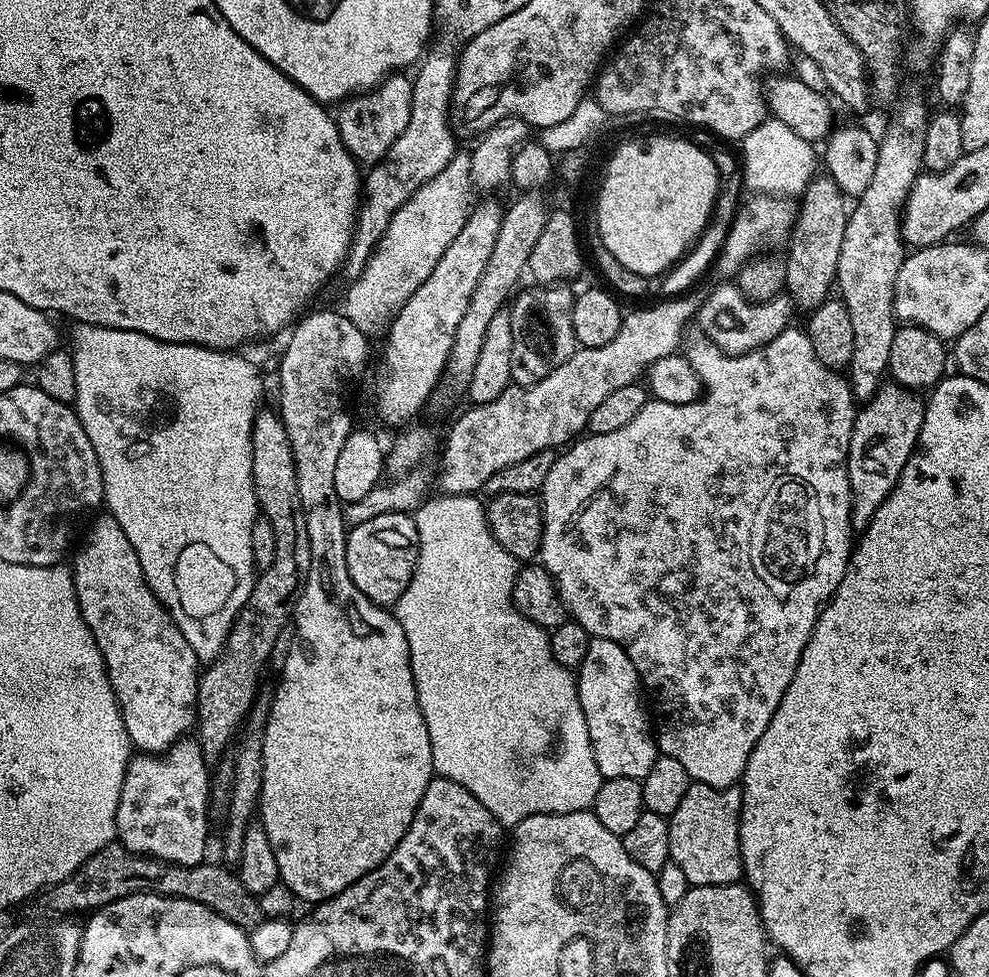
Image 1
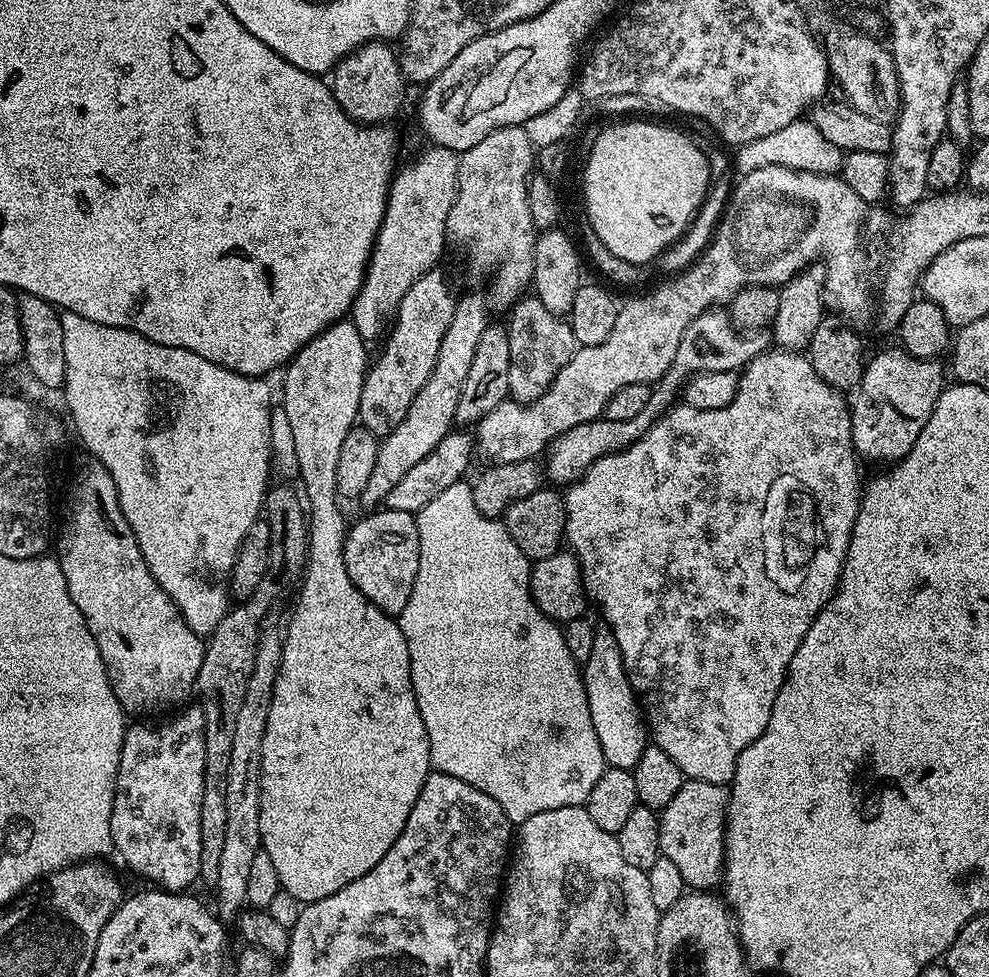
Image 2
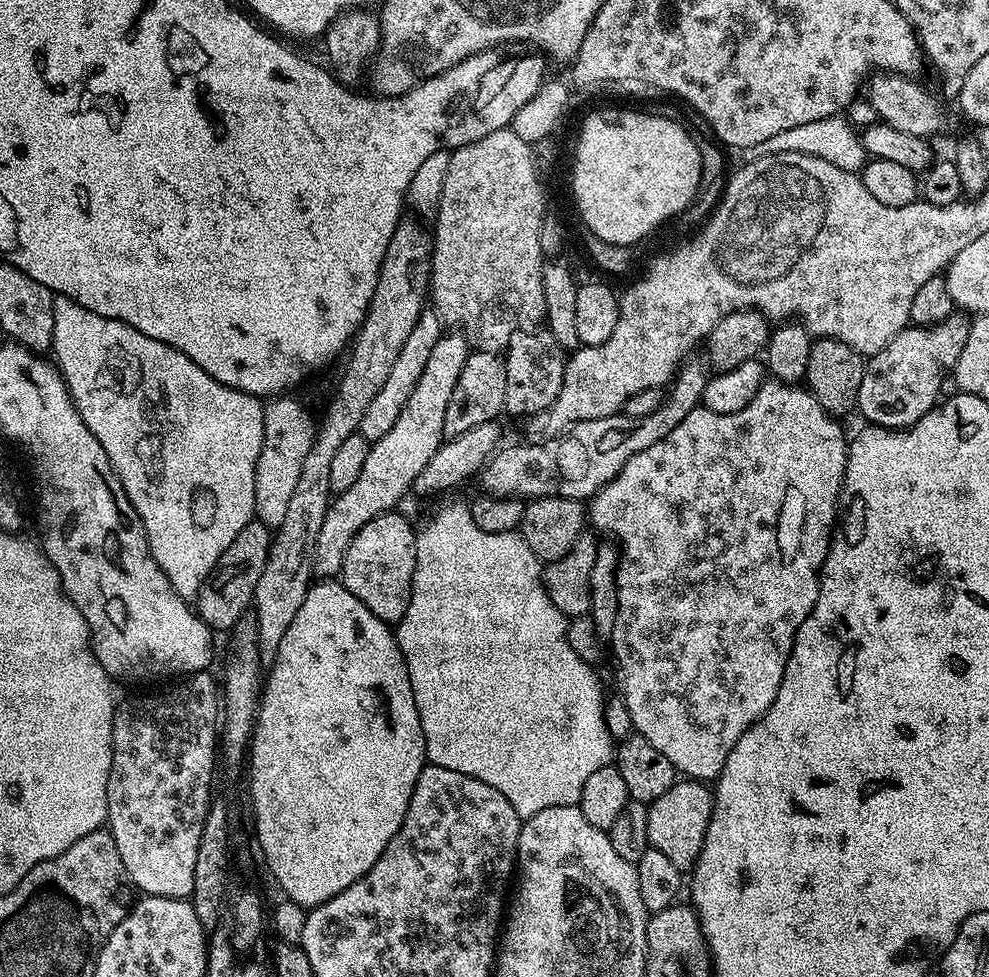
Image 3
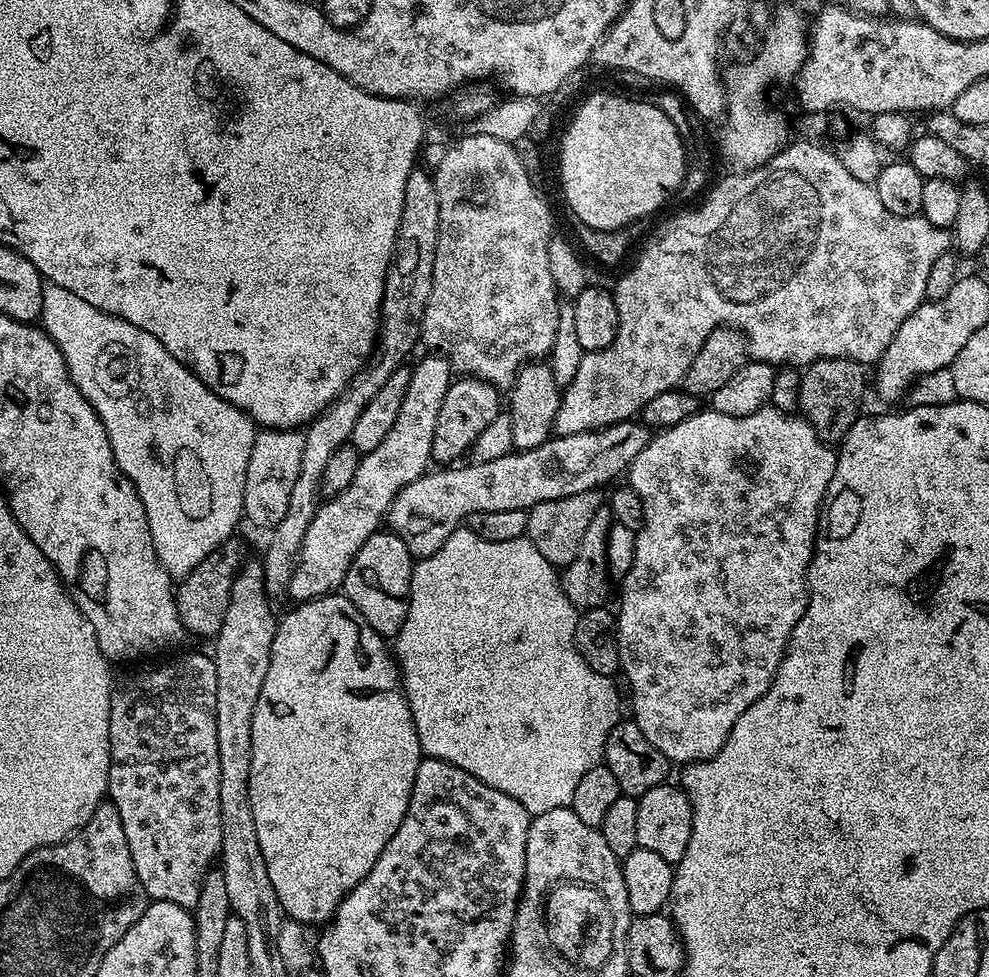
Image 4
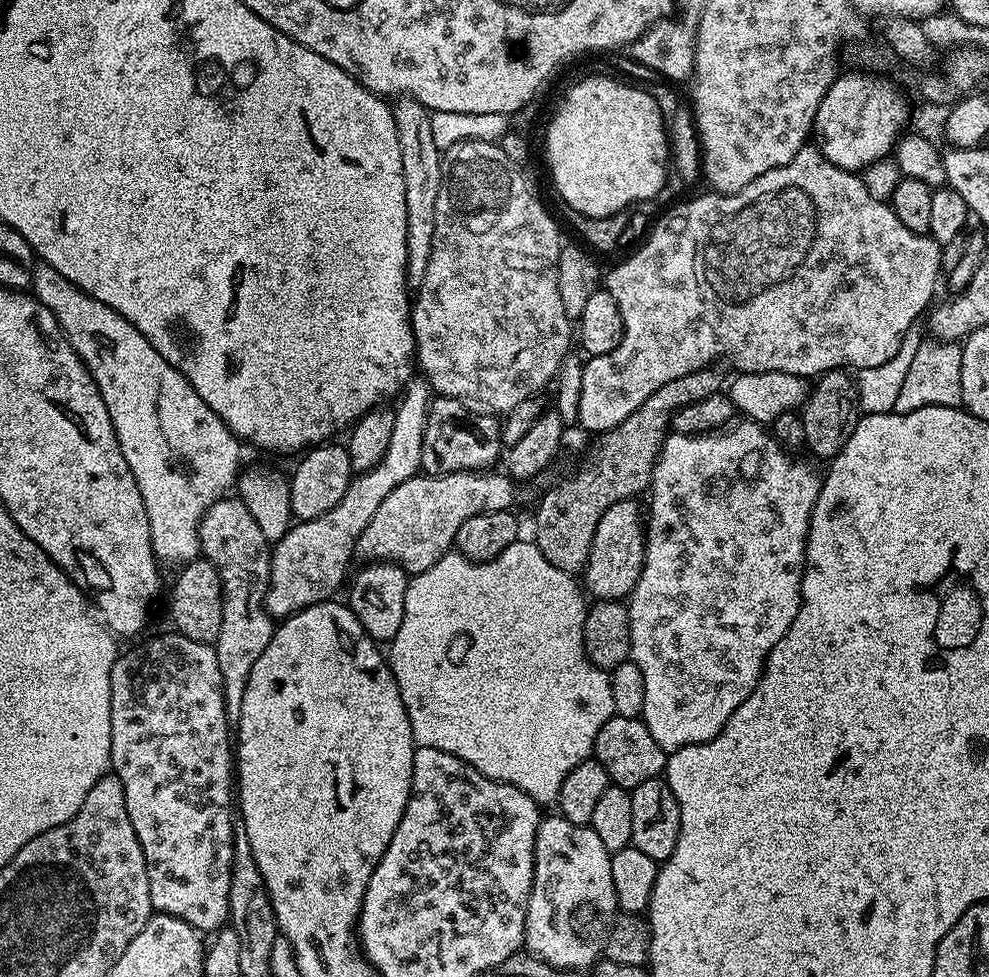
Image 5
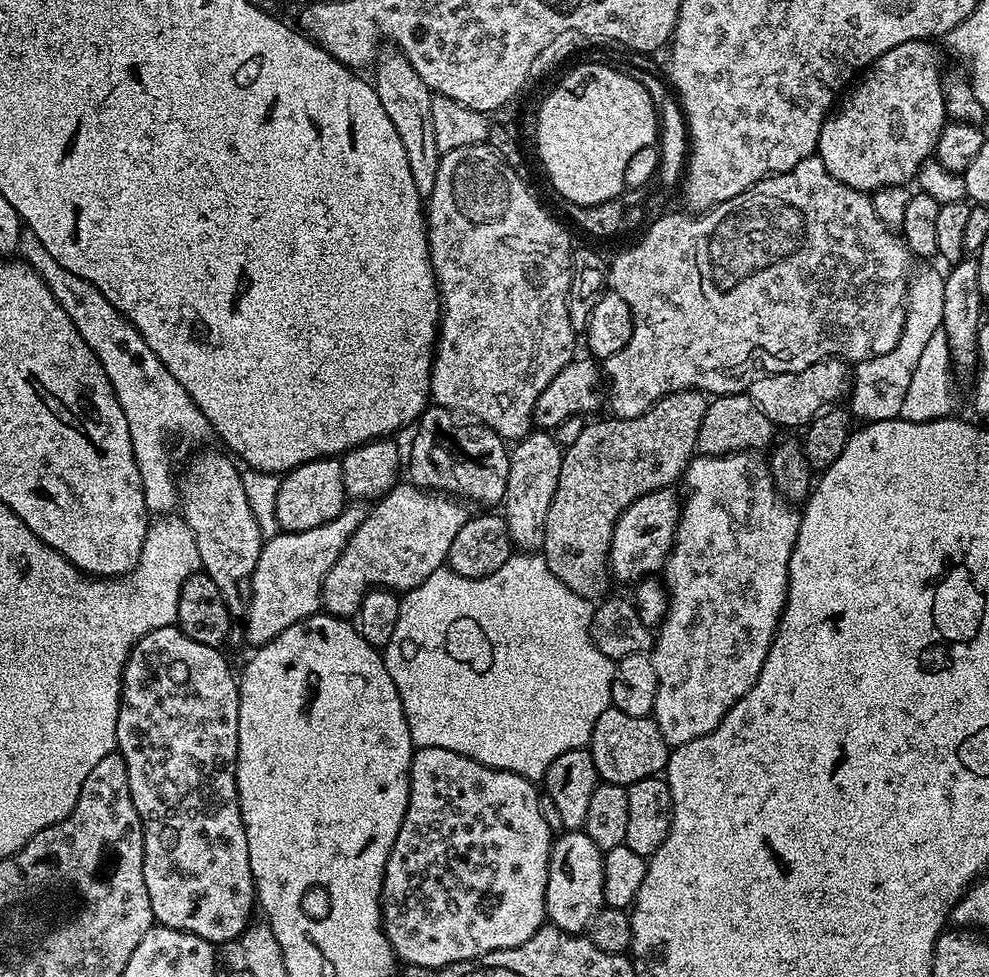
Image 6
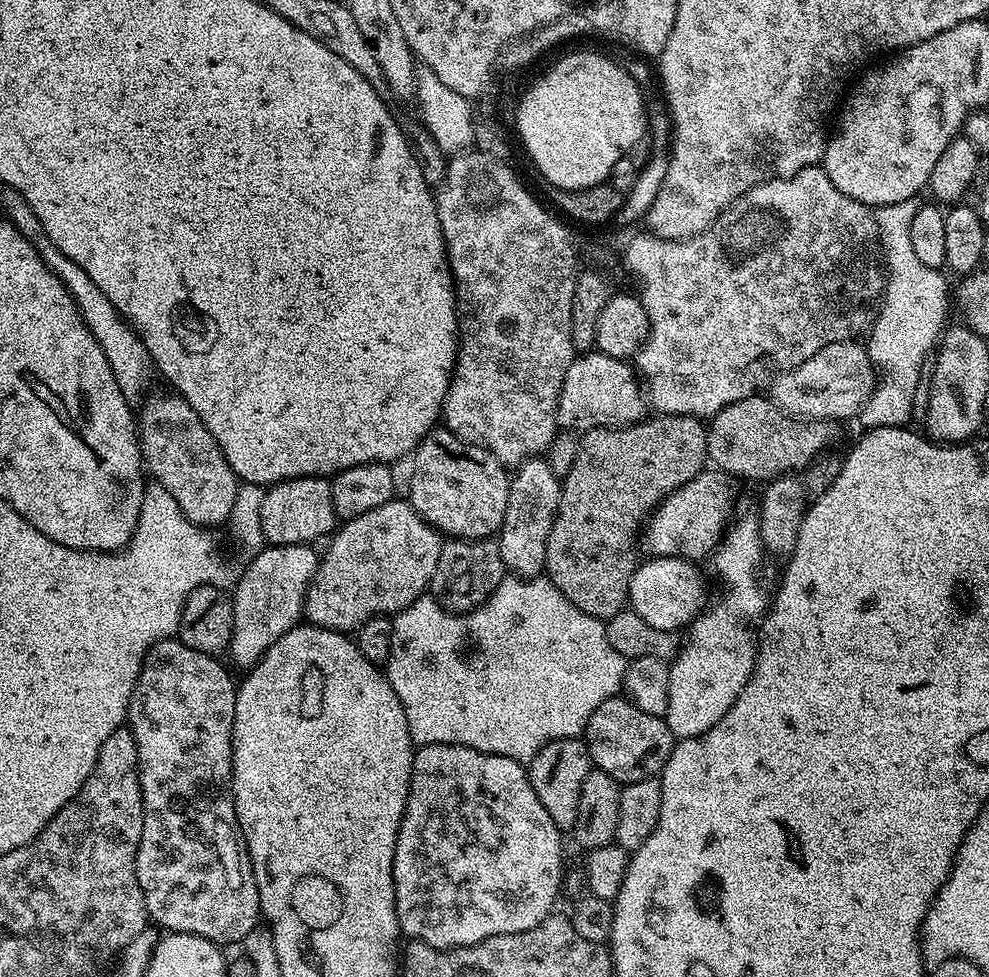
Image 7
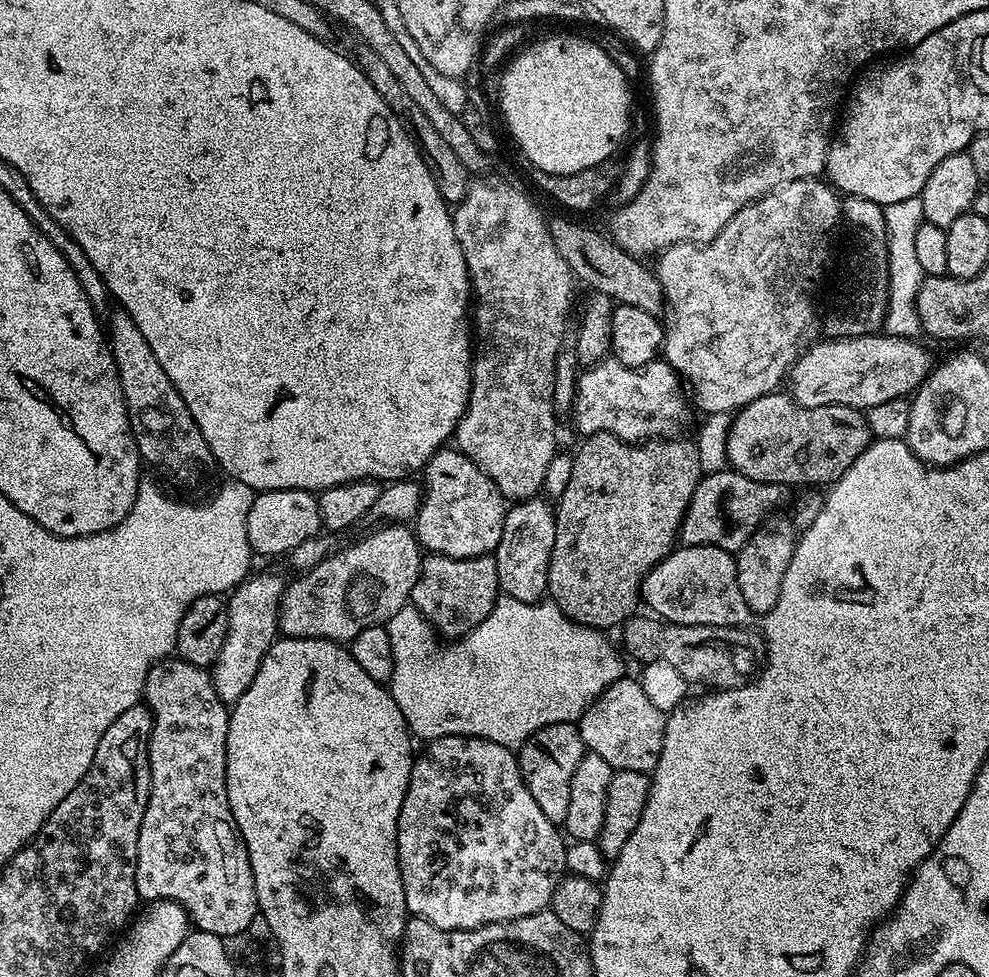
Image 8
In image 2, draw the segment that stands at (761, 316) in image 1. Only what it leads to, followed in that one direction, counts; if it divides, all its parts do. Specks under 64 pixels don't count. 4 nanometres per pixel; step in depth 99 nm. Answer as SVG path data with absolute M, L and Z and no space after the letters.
M719 307L698 314L698 318L694 318L694 322L686 326L686 334L682 334L682 342L678 342L674 362L670 362L664 377L656 381L650 394L650 402L646 402L638 418L630 418L626 422L597 418L582 426L574 426L566 430L566 434L562 434L546 449L547 479L549 476L553 480L549 481L556 486L573 484L584 475L591 464L598 462L598 458L602 458L607 452L621 452L623 448L630 447L634 442L638 442L638 438L645 436L656 425L657 420L665 416L681 399L684 385L691 376L697 376L699 372L739 373L755 356L761 356L763 352L769 351L769 348L770 336L767 331L743 333L733 328L727 311Z

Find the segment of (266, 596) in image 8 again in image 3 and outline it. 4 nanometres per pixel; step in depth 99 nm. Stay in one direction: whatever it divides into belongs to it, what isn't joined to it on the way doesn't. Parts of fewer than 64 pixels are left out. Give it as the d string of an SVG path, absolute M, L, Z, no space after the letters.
M460 330L445 331L434 345L430 358L426 361L426 370L422 370L422 378L418 378L418 383L414 385L414 390L410 398L406 398L406 406L402 406L402 414L398 414L398 419L394 421L394 427L390 434L382 438L371 441L368 453L366 454L366 466L362 466L362 475L350 486L350 490L339 493L333 499L326 522L322 522L322 530L318 530L318 542L314 546L312 555L312 567L315 575L320 578L332 578L339 573L346 558L346 550L350 550L350 542L354 542L354 534L366 526L374 518L378 518L384 512L393 511L396 504L404 495L412 492L412 483L418 474L422 474L422 469L426 467L426 462L434 458L434 450L444 443L446 437L444 426L446 424L446 406L450 406L450 398L454 395L454 386L458 386L458 374L462 374L462 366L466 366L466 358L470 351L468 337Z

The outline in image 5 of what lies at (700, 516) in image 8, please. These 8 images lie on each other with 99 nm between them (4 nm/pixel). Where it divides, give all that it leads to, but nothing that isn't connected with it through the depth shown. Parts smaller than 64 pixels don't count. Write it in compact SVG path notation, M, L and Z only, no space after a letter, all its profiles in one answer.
M635 499L614 502L598 520L598 530L594 530L594 542L590 544L590 554L582 573L582 584L589 597L623 601L632 595L642 574L646 543L646 520L641 505L639 508L636 503Z

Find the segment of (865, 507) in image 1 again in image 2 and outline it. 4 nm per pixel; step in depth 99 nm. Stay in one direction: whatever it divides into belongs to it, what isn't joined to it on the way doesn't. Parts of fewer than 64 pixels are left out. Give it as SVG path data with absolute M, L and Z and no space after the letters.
M896 346L865 363L856 401L853 399L850 404L852 447L857 457L895 462L910 454L946 387L946 368L940 363L939 359L920 360Z

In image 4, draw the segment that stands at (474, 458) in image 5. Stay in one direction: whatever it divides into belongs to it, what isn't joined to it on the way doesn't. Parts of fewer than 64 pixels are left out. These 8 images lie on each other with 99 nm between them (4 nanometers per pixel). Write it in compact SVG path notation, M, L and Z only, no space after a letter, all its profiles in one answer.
M453 379L450 390L446 390L446 398L442 398L442 410L438 410L438 426L434 426L432 459L437 465L452 466L469 455L478 434L482 434L482 430L486 430L486 426L490 426L490 422L494 422L496 415L501 412L502 396L501 400L500 396L498 389L487 380Z

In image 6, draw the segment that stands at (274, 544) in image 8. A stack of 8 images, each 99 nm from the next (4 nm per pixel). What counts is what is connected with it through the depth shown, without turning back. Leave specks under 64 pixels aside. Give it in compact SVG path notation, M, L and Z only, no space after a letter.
M339 459L311 460L305 464L299 464L290 472L283 473L276 499L280 531L314 530L314 526L322 526L338 518L338 514L344 511L345 507L346 497L342 486L342 466Z

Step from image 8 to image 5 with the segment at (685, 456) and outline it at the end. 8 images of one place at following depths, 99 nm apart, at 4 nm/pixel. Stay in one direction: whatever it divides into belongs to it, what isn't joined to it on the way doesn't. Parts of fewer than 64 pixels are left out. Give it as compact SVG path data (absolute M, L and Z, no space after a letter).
M709 366L702 370L694 370L694 374L682 374L682 378L674 378L674 382L666 382L657 392L650 394L626 422L614 426L614 430L601 432L595 437L596 445L584 464L584 469L577 476L569 478L565 484L556 484L540 500L536 508L536 536L534 543L550 558L554 566L558 566L560 572L571 572L573 574L583 573L584 564L588 561L590 544L594 542L594 530L598 530L598 520L614 502L619 500L630 500L639 497L639 492L649 487L652 483L652 471L656 465L656 459L660 457L660 451L664 445L665 436L669 435L672 416L682 406L690 406L702 398L710 398L721 391L720 376L715 367Z

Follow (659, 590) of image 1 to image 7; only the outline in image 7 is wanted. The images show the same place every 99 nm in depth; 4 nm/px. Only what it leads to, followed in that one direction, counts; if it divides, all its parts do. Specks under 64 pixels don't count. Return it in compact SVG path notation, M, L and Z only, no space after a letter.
M755 515L739 516L729 523L723 540L710 556L712 572L720 583L720 593L717 596L715 593L711 603L688 625L688 637L685 640L683 637L669 667L669 705L663 717L676 740L700 736L716 725L730 710L730 706L734 706L756 665L757 641L754 639L754 629L770 607L770 592L764 589L760 581L760 567L764 564L766 553L760 537L759 519Z

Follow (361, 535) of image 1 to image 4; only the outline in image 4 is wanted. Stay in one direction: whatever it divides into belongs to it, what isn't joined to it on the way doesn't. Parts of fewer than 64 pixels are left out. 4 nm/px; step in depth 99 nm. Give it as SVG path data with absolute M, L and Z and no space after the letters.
M381 530L366 538L362 550L358 550L354 562L350 562L350 570L342 585L343 595L347 596L349 602L358 610L358 614L362 614L362 618L366 618L366 622L370 622L372 629L380 636L396 637L402 630L402 622L406 622L413 563L414 557L406 542L402 542L400 535L391 530Z

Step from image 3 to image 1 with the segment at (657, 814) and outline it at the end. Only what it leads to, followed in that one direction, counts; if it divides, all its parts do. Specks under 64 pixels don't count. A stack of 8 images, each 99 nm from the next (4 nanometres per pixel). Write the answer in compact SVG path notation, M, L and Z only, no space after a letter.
M689 783L678 810L667 817L670 830L671 863L677 864L692 886L722 886L737 883L743 877L740 849L741 789L715 788Z

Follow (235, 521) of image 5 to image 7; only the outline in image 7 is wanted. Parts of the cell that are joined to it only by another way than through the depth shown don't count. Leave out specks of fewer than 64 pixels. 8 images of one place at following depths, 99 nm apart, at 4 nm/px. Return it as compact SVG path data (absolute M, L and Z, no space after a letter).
M179 394L171 395L149 395L139 405L140 454L147 475L170 493L182 514L186 514L192 524L216 530L219 524L227 525L232 519L238 481L202 418L198 418L196 411Z

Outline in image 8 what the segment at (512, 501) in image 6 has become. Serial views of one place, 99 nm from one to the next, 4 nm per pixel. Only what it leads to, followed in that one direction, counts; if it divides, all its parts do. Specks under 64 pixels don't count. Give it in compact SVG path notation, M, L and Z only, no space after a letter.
M547 499L517 500L505 511L502 538L494 553L498 566L498 582L503 595L531 604L545 599L550 554L554 550L555 537L556 514Z

